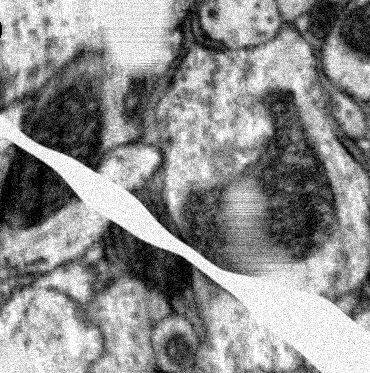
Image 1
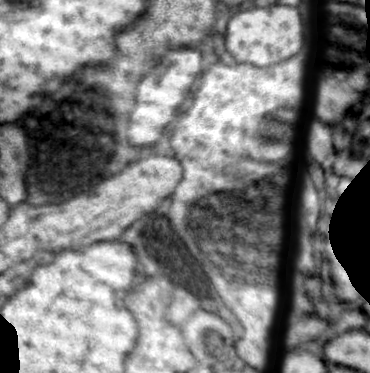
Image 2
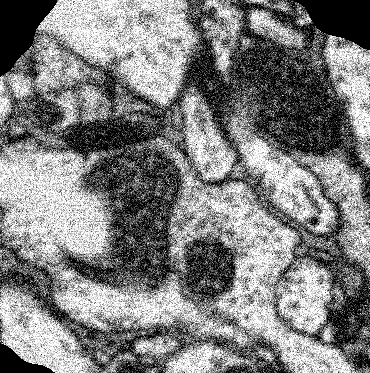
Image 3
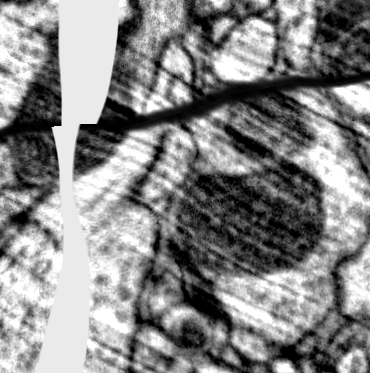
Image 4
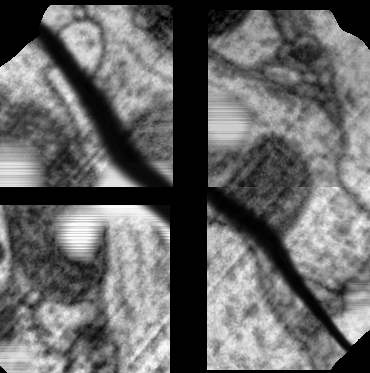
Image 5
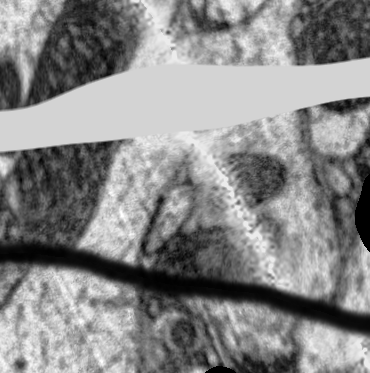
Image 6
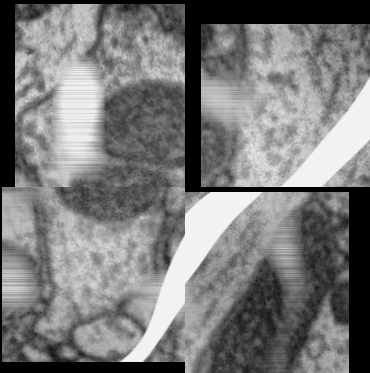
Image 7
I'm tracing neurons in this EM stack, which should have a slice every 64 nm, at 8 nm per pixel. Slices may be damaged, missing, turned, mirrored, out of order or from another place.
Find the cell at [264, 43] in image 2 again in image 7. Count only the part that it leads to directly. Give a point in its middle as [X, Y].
[114, 336]

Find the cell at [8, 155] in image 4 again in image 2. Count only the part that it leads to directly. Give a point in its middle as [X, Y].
[11, 139]

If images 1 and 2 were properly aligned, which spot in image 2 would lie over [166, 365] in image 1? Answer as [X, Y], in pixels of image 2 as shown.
[205, 356]

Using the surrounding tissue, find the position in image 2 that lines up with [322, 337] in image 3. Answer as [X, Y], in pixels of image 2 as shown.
[297, 1]

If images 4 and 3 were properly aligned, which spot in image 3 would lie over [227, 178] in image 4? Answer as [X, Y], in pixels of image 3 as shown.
[169, 210]

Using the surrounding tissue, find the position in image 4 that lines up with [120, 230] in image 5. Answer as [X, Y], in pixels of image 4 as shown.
[125, 152]

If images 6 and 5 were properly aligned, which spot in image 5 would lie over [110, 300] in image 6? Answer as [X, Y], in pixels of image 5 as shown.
[242, 314]

